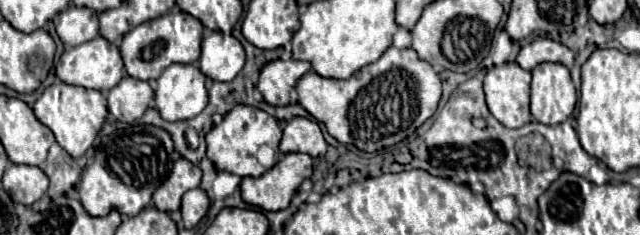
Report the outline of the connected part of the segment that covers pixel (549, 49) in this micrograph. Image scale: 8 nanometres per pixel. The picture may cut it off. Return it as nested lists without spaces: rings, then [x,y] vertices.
[[[537,38],[535,42],[521,48],[515,62],[525,70],[533,70],[537,64],[543,62],[559,62],[567,66],[571,64],[571,60],[573,60],[573,52],[567,46],[549,38]]]

